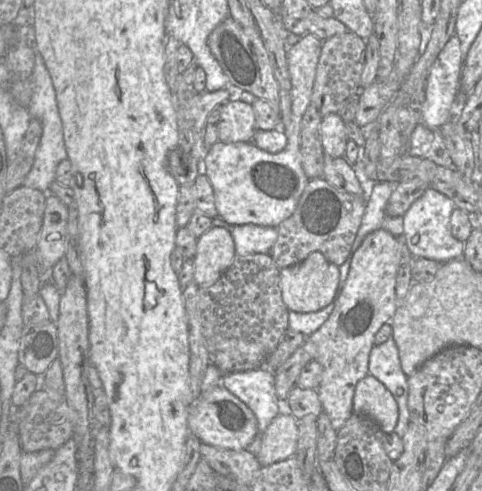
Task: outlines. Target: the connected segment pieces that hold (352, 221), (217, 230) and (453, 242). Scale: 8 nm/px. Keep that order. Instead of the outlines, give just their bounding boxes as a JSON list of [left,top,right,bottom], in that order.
[[270,177,365,269],[194,227,236,286],[402,187,464,264]]

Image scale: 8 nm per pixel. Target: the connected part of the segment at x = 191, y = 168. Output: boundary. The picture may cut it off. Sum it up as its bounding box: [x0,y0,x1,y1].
[168,88,230,186]

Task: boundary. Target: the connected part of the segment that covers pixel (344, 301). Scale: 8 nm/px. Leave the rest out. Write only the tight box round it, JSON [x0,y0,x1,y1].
[303,229,399,431]

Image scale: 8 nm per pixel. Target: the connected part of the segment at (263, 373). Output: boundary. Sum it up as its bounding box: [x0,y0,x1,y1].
[221,367,288,456]

